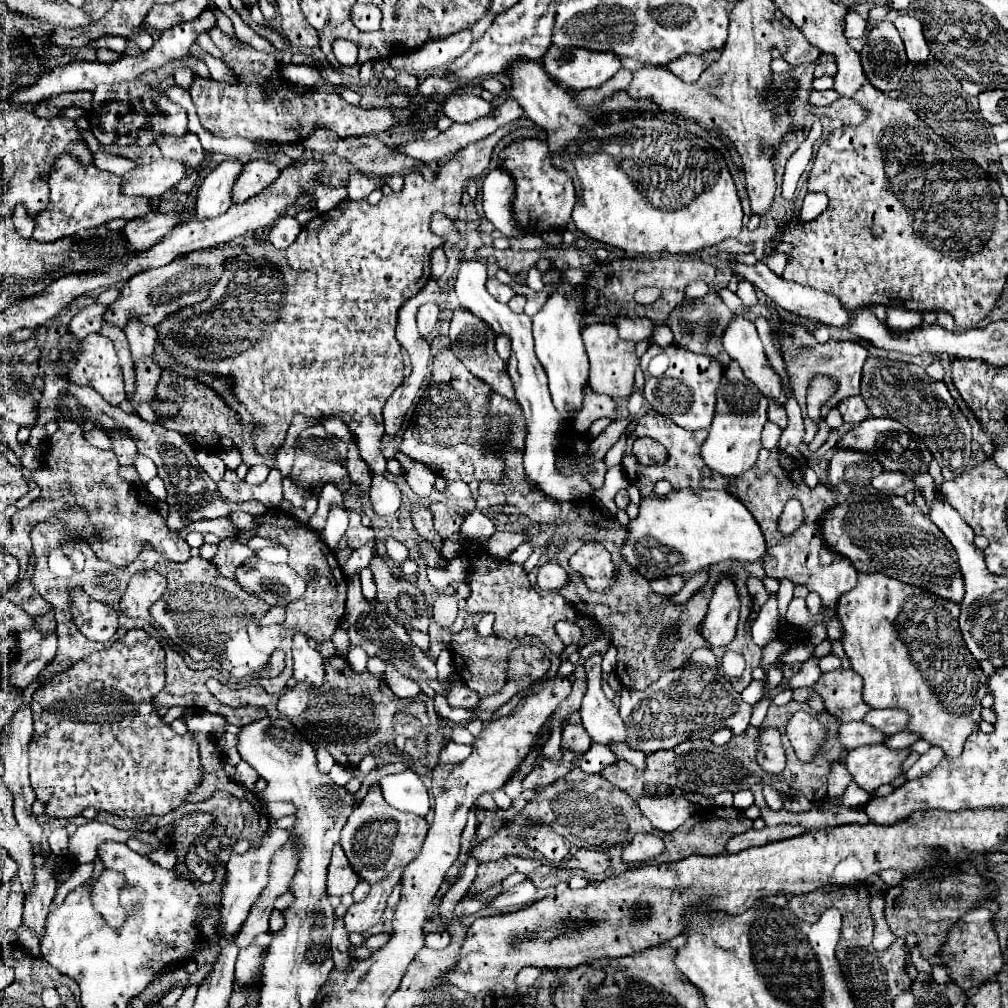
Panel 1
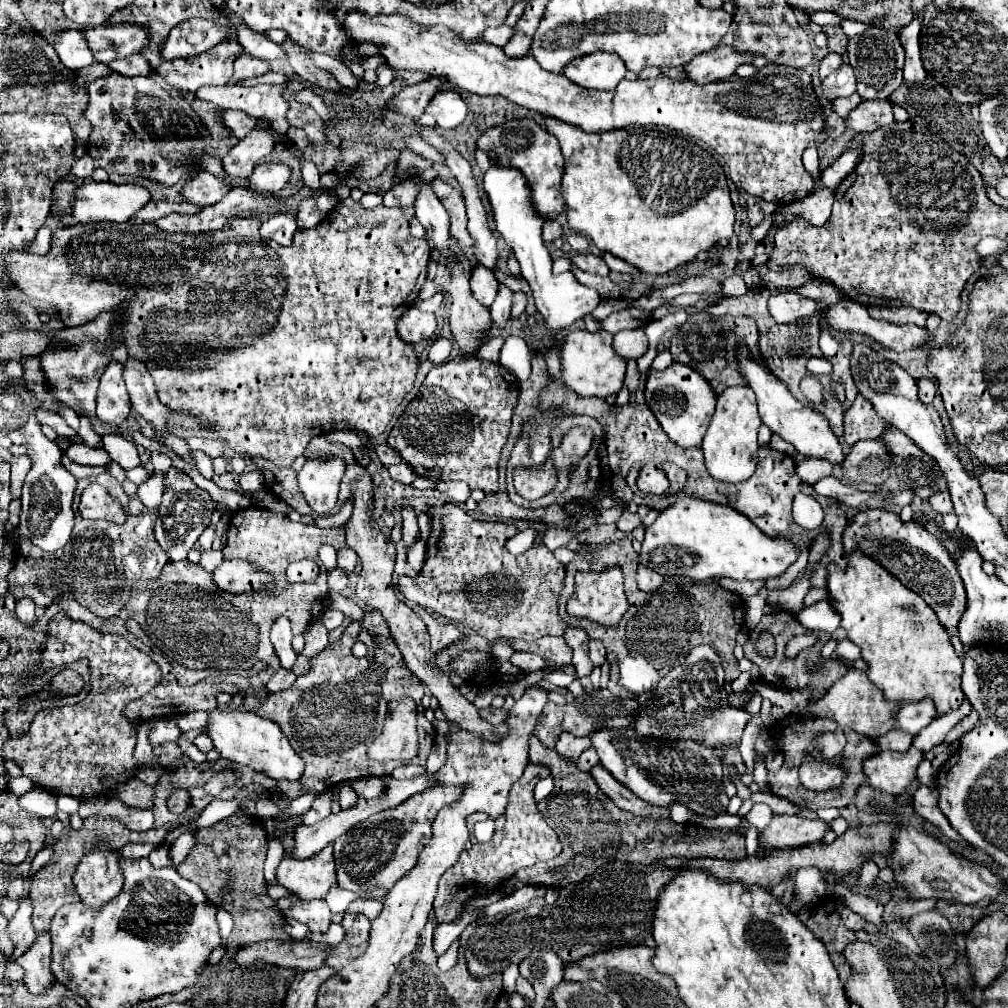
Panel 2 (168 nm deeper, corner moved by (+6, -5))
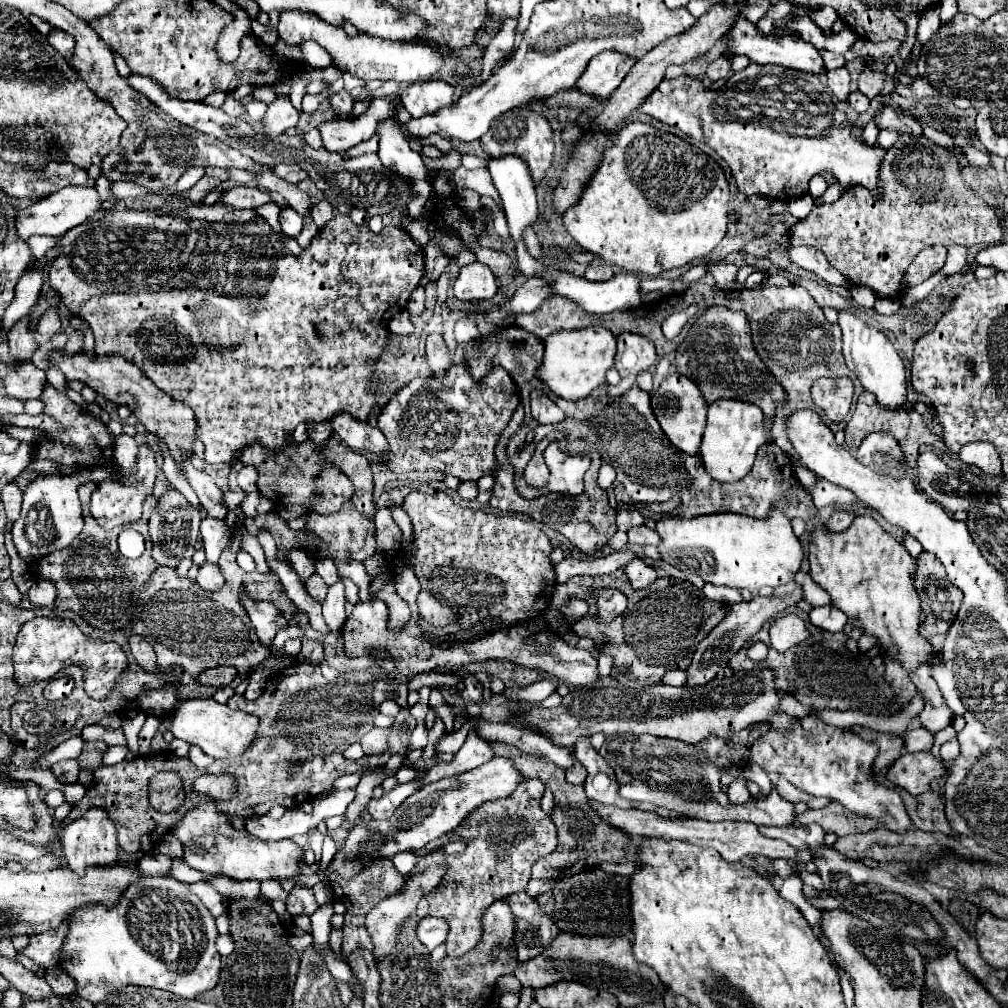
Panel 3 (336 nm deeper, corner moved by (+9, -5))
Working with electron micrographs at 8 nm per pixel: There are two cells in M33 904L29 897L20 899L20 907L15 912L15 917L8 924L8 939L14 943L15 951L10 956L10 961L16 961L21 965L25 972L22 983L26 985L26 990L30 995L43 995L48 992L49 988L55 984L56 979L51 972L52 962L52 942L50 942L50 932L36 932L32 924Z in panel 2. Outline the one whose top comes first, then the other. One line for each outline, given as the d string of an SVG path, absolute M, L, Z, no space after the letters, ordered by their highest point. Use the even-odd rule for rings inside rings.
M29 897L21 898L15 917L9 921L7 935L15 946L14 954L10 956L11 962L24 955L36 941L36 931L32 924L33 908Z
M36 932L36 941L30 949L19 956L16 962L25 972L22 983L30 995L43 995L55 984L56 979L51 972L52 942L50 932Z

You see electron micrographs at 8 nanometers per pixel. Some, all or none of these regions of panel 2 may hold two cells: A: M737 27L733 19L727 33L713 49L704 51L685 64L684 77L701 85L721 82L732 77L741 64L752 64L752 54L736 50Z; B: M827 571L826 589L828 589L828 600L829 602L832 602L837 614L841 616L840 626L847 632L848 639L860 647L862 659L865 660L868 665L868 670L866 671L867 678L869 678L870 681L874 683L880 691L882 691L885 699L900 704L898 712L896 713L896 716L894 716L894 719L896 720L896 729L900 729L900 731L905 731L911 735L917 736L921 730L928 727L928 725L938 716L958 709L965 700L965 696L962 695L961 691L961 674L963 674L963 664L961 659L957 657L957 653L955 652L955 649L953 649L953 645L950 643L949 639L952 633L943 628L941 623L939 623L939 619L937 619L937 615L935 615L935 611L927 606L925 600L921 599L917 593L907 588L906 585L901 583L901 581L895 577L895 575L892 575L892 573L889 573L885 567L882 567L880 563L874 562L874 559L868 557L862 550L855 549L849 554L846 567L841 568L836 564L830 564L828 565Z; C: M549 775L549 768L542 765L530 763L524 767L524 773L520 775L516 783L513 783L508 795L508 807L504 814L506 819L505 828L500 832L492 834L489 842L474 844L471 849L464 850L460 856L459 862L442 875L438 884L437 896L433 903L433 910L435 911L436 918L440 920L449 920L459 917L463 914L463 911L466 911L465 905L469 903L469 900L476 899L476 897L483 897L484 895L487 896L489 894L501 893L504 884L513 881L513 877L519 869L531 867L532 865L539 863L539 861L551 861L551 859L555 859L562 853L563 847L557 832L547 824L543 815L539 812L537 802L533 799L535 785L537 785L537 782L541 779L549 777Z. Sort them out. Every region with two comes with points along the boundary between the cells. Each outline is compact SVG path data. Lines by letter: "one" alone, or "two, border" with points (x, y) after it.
A: one
B: two, border (900, 704), (912, 702), (927, 695), (935, 703), (937, 716)
C: one

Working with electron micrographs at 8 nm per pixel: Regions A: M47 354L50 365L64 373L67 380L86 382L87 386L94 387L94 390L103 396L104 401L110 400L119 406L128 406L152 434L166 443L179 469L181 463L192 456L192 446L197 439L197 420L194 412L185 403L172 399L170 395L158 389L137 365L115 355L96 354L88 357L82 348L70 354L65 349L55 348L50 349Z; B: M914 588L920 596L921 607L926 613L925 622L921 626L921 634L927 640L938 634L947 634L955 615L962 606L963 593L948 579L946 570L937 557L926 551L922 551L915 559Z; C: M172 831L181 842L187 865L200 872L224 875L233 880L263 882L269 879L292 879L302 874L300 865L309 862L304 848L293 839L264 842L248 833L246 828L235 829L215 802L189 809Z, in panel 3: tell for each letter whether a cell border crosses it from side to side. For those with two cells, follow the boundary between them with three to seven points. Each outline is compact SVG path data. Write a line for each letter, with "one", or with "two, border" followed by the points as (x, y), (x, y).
A: one
B: one
C: one

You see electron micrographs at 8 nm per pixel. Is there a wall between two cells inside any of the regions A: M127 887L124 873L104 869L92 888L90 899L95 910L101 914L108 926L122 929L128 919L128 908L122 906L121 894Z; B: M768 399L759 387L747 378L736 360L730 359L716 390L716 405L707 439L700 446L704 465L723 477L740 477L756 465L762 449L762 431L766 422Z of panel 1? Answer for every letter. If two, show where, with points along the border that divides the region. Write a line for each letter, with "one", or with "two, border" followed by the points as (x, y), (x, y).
A: one
B: one

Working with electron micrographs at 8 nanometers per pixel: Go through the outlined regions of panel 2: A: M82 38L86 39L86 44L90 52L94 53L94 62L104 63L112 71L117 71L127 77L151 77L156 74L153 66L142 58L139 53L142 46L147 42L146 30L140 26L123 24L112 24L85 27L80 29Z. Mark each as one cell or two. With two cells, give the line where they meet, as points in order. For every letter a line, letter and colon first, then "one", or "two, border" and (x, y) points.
A: two, border (138, 53), (116, 59), (108, 65)

